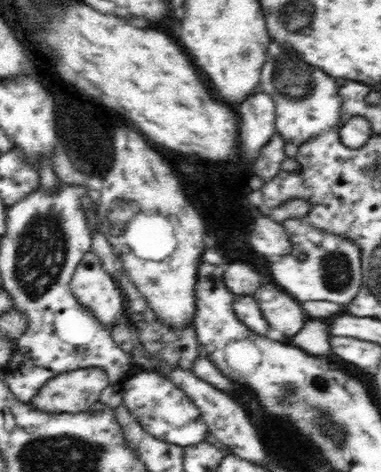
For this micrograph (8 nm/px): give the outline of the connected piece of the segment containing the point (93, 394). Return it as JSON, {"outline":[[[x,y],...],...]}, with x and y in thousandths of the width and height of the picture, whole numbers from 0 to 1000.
{"outline":[[[273,782],[189,784],[134,801],[79,854],[102,871],[199,877],[244,864],[283,816]]]}

